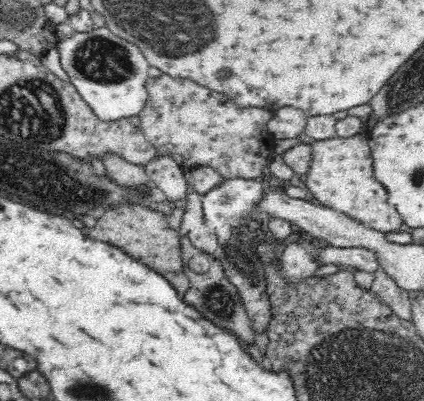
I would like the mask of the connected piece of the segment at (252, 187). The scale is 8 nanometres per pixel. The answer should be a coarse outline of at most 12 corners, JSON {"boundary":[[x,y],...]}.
{"boundary":[[225,179],[200,196],[218,246],[254,217],[264,192],[255,179]]}

